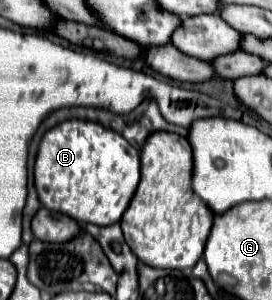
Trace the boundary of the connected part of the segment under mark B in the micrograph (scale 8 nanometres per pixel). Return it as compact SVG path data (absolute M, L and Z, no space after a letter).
M70 119L52 127L40 141L34 181L40 203L76 219L80 225L114 225L128 209L140 183L140 151L122 135L98 123Z

